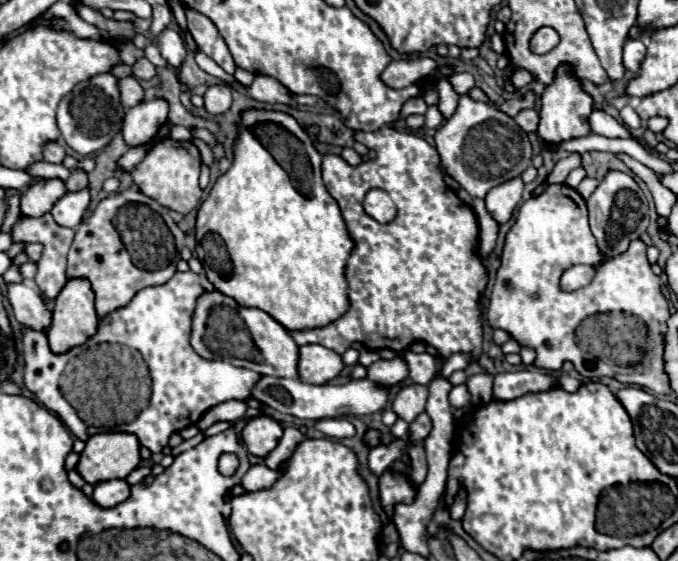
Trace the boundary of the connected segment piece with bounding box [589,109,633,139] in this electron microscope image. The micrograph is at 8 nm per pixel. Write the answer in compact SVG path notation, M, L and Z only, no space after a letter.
M593 111L591 117L589 117L589 123L591 123L591 131L597 133L597 135L603 135L603 137L633 137L623 125L619 125L611 115L607 115L605 111Z

